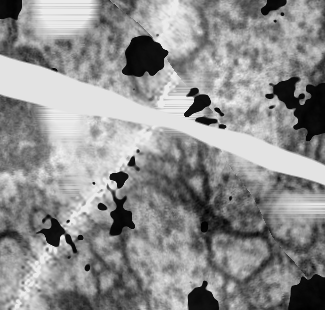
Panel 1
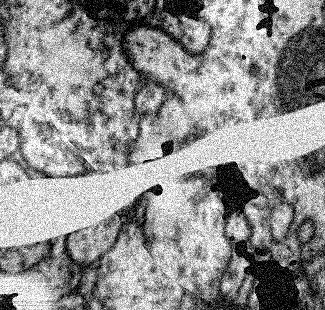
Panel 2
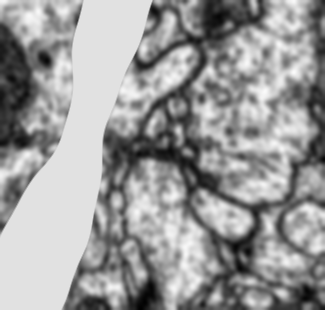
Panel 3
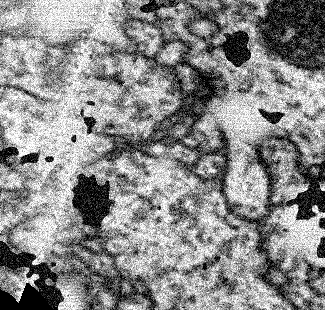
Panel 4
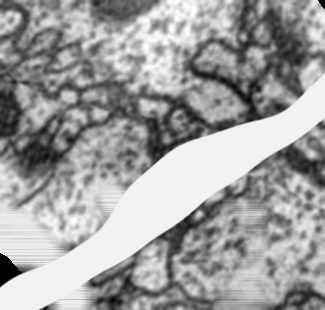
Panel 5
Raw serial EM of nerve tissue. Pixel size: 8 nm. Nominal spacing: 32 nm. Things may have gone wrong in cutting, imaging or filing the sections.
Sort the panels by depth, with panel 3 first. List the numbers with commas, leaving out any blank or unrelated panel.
3, 2, 5, 4, 1

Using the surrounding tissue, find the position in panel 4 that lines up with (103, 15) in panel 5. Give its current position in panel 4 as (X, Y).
(260, 31)

